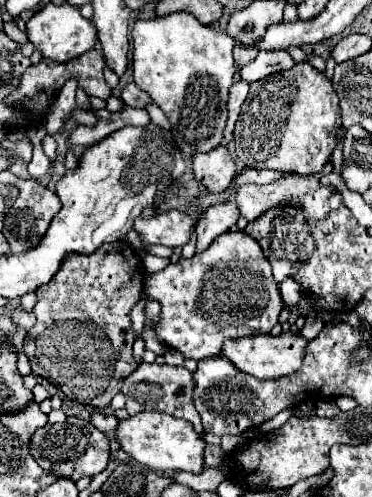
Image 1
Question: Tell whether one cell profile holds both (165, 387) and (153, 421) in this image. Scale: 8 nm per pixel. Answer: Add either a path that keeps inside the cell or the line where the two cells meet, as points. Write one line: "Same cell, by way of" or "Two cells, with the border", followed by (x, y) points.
Two cells, with the border (129, 416), (134, 416), (144, 411), (167, 413), (175, 418), (189, 421), (194, 426), (194, 429), (203, 435)

